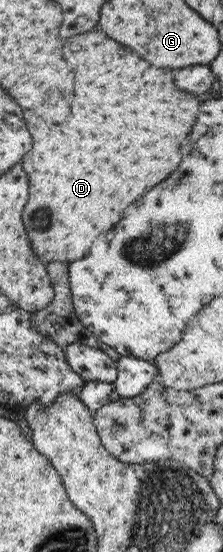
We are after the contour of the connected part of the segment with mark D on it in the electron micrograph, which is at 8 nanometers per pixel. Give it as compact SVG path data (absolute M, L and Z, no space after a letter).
M101 31L69 37L61 55L73 69L71 115L61 125L49 125L23 113L33 145L21 161L29 189L21 221L31 251L45 265L83 257L135 199L177 167L179 143L199 109L193 95L173 85L175 71L149 67Z

